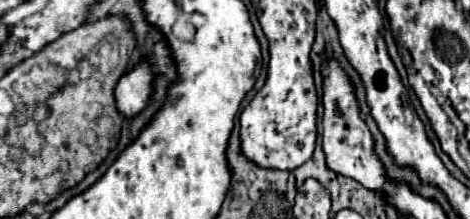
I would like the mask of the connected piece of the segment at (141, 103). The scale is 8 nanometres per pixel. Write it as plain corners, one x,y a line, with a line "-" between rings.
140,60
128,74
124,74
118,80
114,96
116,96
116,104
118,104
120,114
130,118
146,106
146,100
152,90
152,78
154,76
150,72
148,62

